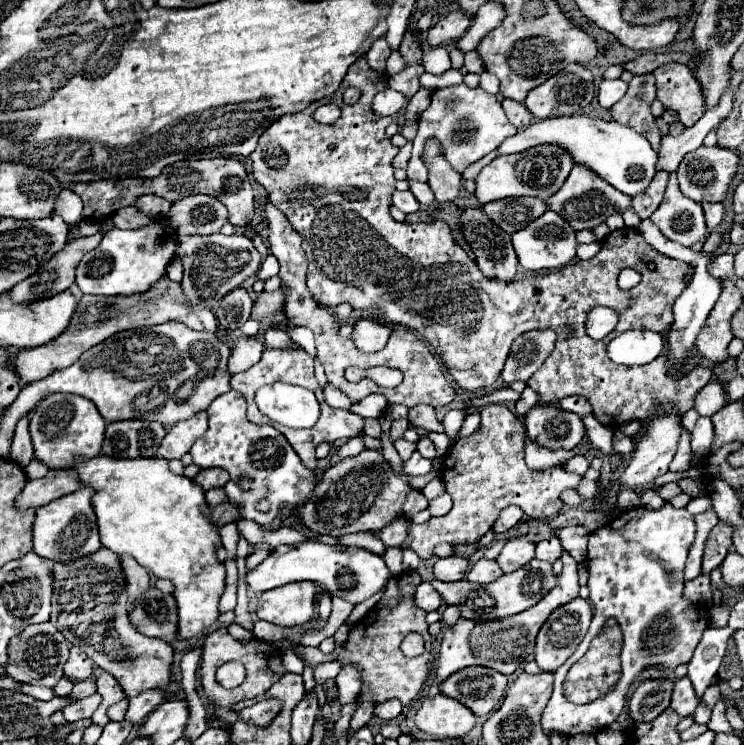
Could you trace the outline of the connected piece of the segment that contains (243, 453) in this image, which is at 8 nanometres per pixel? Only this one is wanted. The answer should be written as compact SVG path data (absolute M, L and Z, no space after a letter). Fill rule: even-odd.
M230 390L218 396L208 408L208 420L210 424L206 434L194 442L190 454L198 468L220 466L228 470L232 480L224 486L224 492L228 496L228 502L240 508L240 518L268 526L268 522L278 516L282 504L300 506L306 502L306 498L310 498L318 482L316 472L304 468L294 448L274 426L258 426L246 418L246 398L240 392ZM242 474L254 478L254 488L250 492L244 492L238 486L238 476ZM262 498L268 498L272 506L266 514L256 510L256 502Z

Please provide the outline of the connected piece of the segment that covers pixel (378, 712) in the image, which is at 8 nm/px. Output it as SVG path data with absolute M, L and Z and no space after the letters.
M388 700L386 704L378 704L374 708L374 716L382 718L382 720L392 720L392 718L400 716L400 712L402 712L402 704L398 700Z

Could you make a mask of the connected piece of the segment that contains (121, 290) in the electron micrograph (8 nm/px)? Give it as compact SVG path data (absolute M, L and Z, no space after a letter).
M154 220L154 224L140 230L112 228L104 234L98 248L88 252L78 266L78 288L84 294L100 296L130 296L144 294L166 276L166 266L174 256L176 234L168 222Z

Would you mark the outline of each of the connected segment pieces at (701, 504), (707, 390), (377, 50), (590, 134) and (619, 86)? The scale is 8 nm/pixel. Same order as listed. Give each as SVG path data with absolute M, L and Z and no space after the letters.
M700 496L698 498L691 499L691 501L686 506L686 509L689 510L692 515L696 515L698 513L705 512L711 507L712 503L709 503L707 496Z
M712 380L708 386L702 388L702 392L696 396L696 410L700 416L714 416L720 408L728 404L724 384L718 380Z
M378 40L378 42L370 48L370 52L366 54L368 66L370 66L372 70L376 70L376 72L386 72L386 60L388 60L390 52L392 52L392 50L390 50L388 42L386 42L386 40Z
M556 116L532 122L530 126L526 126L526 130L520 130L512 138L506 138L500 144L498 154L516 154L542 144L556 144L564 148L572 156L574 164L596 172L602 180L628 196L644 192L656 174L656 152L644 136L618 122L606 122L590 116Z
M602 80L600 82L600 90L598 90L598 102L602 108L610 108L614 106L624 94L626 94L628 84L618 80Z

